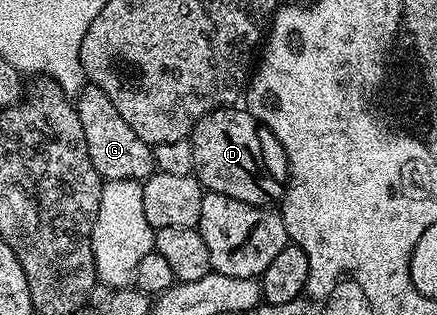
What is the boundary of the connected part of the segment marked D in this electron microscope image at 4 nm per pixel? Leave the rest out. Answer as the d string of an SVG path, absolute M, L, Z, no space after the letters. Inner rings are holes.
M237 105L218 107L193 126L193 133L188 138L193 149L192 174L206 192L214 191L259 208L272 208L283 198L283 183L269 172L265 164L262 132L257 120L248 110L241 108L240 111L239 108Z

